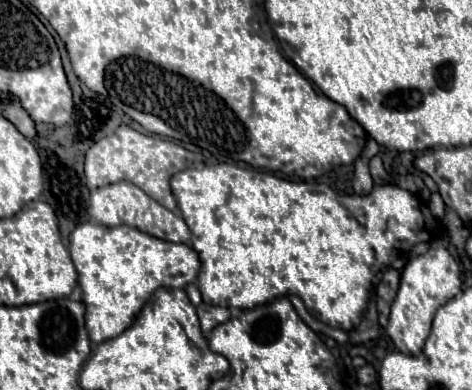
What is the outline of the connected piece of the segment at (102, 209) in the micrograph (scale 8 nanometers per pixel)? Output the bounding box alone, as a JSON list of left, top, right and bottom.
[88,181,190,243]

